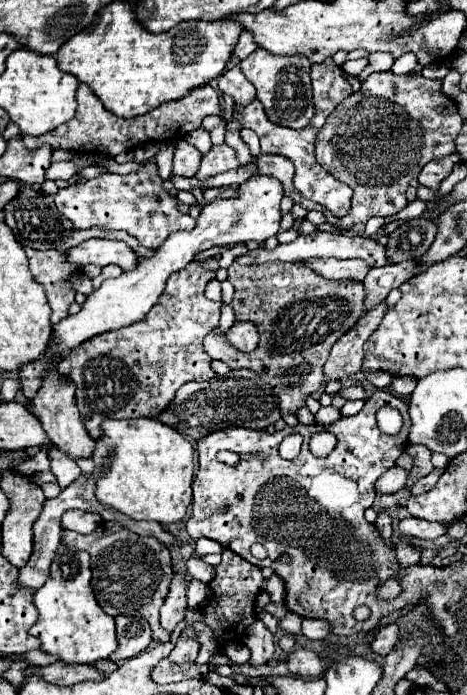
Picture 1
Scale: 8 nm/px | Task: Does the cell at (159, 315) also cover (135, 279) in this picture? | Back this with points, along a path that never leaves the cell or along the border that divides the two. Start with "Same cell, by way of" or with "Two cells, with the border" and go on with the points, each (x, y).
Two cells, with the border (121, 329), (133, 325), (133, 323), (138, 323), (147, 316), (147, 313), (155, 306), (157, 299), (165, 290), (169, 277), (177, 271)

